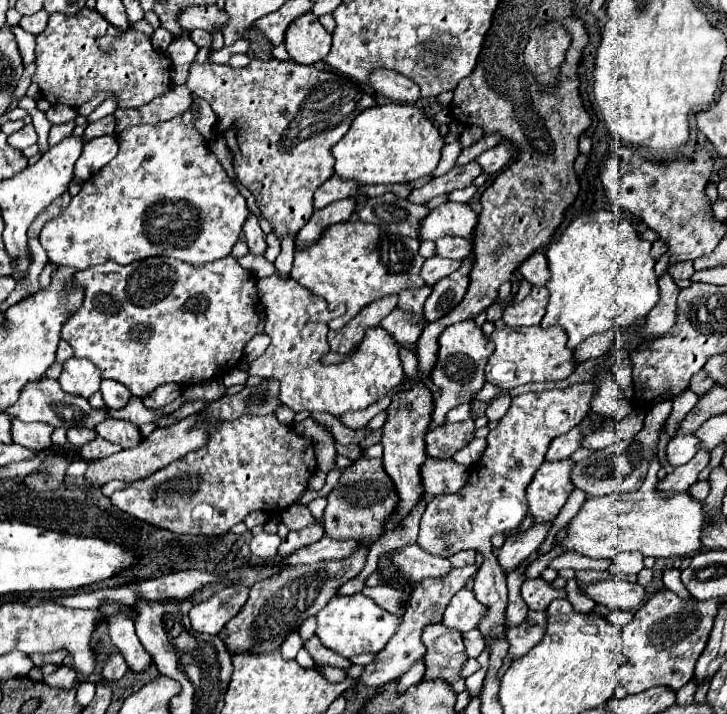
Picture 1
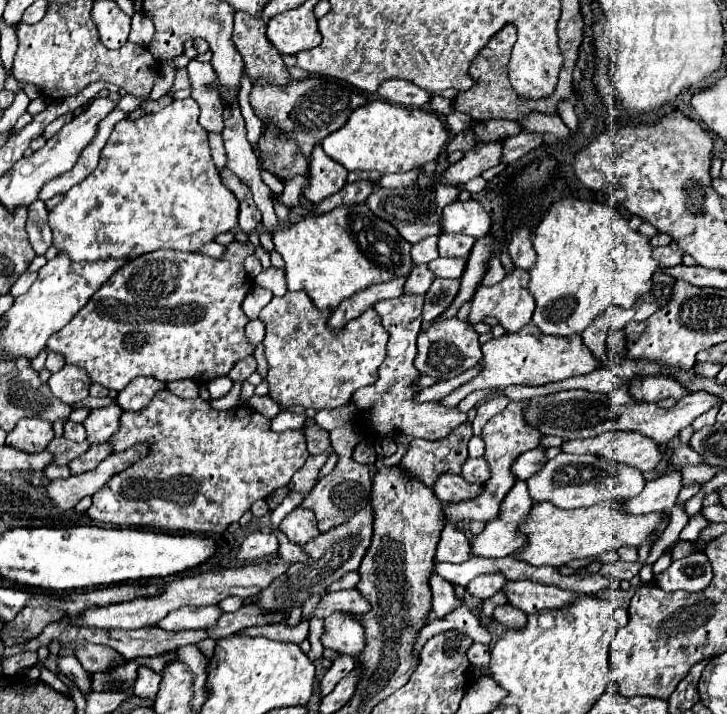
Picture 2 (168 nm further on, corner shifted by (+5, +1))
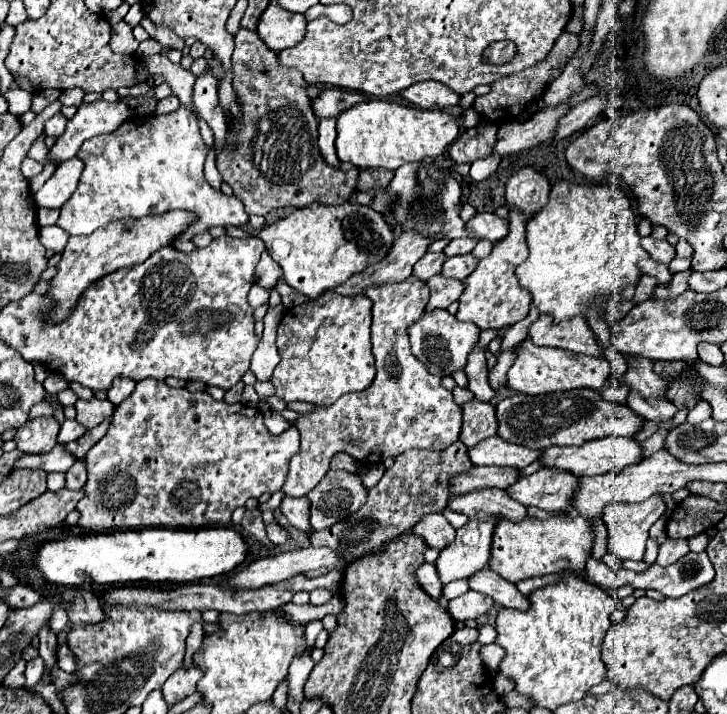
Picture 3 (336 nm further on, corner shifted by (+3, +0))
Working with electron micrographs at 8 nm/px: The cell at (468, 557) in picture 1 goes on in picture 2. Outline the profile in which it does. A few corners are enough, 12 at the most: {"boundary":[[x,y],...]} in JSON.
{"boundary":[[446,524],[436,562],[464,562],[470,546],[464,532]]}

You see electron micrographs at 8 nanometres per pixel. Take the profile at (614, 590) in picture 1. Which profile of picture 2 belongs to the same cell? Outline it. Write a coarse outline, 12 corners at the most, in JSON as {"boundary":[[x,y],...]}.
{"boundary":[[506,582],[508,604],[526,614],[570,604],[578,594],[536,582]]}

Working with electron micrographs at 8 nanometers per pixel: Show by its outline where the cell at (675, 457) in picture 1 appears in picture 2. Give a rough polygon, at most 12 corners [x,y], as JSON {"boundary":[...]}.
{"boundary":[[638,432],[568,440],[566,454],[594,454],[640,472],[660,462],[658,444]]}

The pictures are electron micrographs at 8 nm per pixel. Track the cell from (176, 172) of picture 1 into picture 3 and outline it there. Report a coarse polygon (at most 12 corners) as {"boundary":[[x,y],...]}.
{"boundary":[[190,107],[86,141],[56,223],[90,235],[174,209],[174,241],[248,223],[204,179]]}

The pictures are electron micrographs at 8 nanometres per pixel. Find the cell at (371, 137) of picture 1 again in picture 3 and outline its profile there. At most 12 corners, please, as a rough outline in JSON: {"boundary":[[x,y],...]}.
{"boundary":[[382,99],[336,119],[336,153],[396,171],[458,137],[446,111]]}

